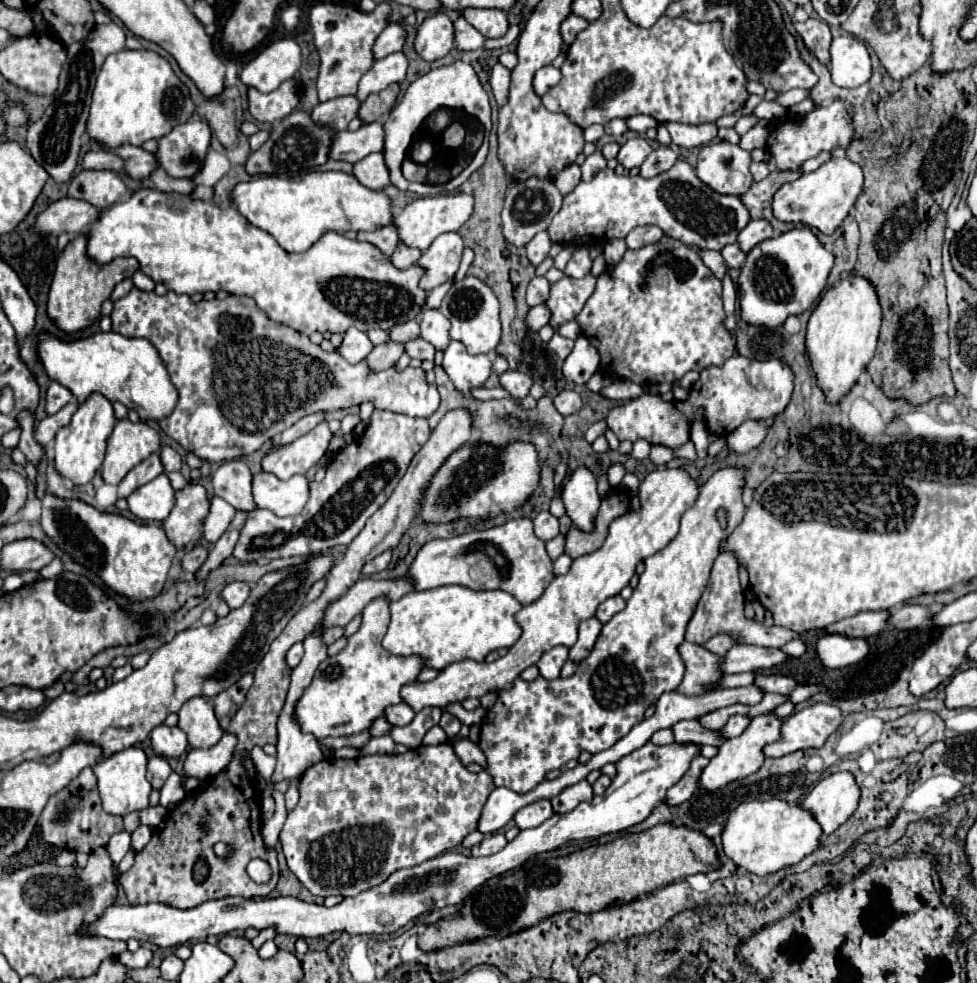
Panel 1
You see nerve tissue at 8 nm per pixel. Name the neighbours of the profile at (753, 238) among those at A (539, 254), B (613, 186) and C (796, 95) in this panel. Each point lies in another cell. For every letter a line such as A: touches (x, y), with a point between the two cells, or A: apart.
A: apart
B: touches (742, 229)
C: apart

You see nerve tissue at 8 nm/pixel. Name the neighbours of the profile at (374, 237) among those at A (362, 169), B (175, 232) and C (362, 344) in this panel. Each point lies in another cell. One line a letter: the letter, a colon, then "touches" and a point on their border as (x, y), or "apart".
A: apart
B: touches (374, 246)
C: apart

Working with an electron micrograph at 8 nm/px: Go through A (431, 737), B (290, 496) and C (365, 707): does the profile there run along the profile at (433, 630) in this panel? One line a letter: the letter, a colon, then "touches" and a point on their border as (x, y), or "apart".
A: apart
B: apart
C: touches (392, 652)

